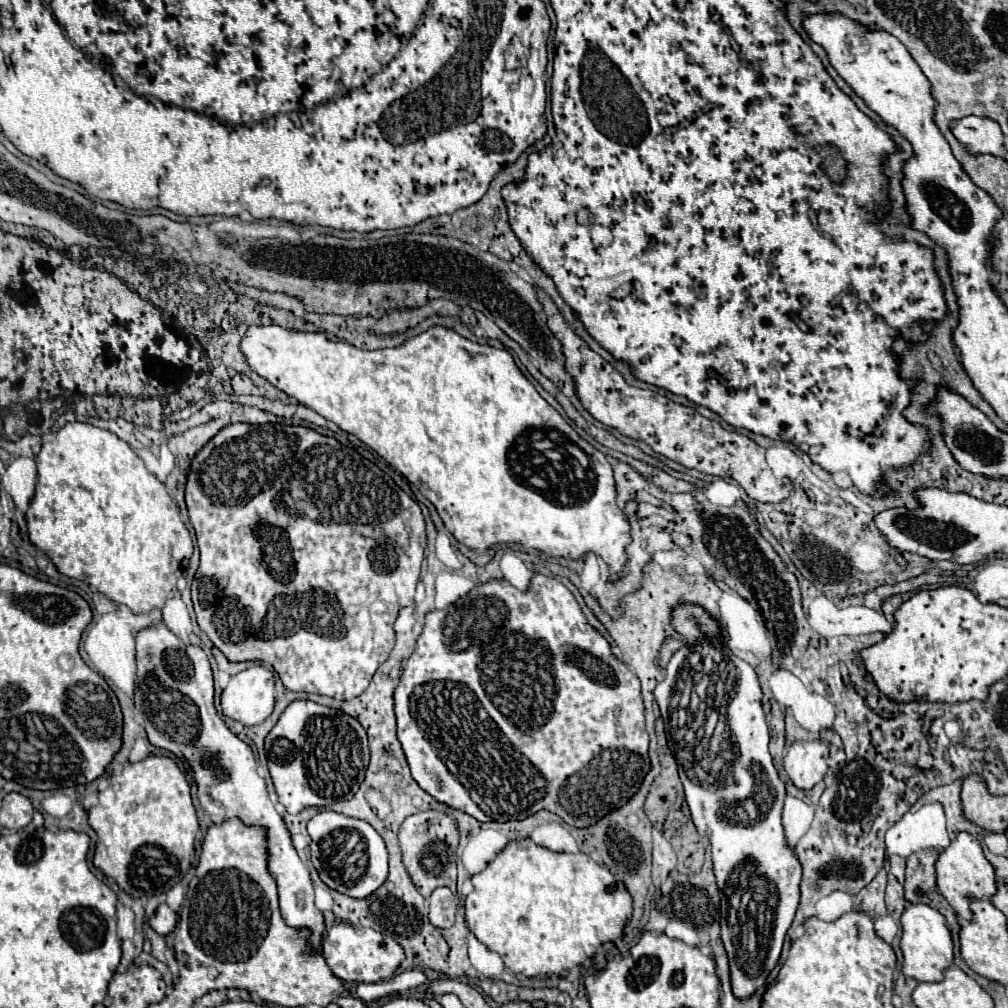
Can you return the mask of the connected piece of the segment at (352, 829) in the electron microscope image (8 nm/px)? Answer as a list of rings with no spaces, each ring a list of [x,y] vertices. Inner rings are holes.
[[[319,811],[309,819],[307,833],[313,839],[311,863],[327,887],[361,899],[383,885],[387,877],[387,849],[381,835],[367,821],[353,819],[335,811]]]

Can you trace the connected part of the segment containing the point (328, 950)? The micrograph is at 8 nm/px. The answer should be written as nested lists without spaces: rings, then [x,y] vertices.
[[[335,921],[331,929],[325,931],[321,939],[321,955],[335,977],[339,977],[341,981],[355,981],[355,983],[387,981],[395,975],[399,963],[403,961],[401,947],[393,941],[393,937],[377,933],[375,929],[355,927],[343,921]]]

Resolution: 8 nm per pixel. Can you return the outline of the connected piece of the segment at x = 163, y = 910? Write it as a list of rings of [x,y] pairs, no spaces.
[[[161,903],[155,911],[155,915],[151,917],[149,925],[155,933],[159,933],[161,937],[167,937],[177,925],[177,913],[167,903]]]

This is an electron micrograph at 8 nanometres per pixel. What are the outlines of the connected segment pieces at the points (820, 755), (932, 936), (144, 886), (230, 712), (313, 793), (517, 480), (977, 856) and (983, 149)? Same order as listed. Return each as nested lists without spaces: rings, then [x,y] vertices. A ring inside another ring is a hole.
[[[821,739],[795,741],[791,743],[783,759],[783,765],[795,787],[809,791],[823,779],[827,771],[827,757],[829,757],[827,741]]]
[[[909,905],[901,915],[901,951],[903,951],[902,973],[917,981],[941,981],[943,971],[953,963],[953,941],[945,925],[945,917],[929,905]]]
[[[151,755],[145,761],[129,763],[119,777],[111,779],[111,785],[99,793],[99,805],[89,809],[89,825],[97,833],[97,849],[93,865],[99,867],[107,877],[115,879],[115,883],[129,897],[155,897],[169,891],[183,877],[183,863],[191,859],[195,853],[195,835],[199,829],[197,813],[191,801],[191,787],[185,781],[183,771],[175,763],[175,759]]]
[[[253,665],[231,677],[221,693],[223,715],[245,727],[265,721],[275,703],[275,677],[263,665]]]
[[[307,699],[293,701],[281,713],[277,725],[265,737],[265,753],[275,783],[275,791],[289,813],[299,813],[305,807],[329,807],[337,801],[351,799],[357,793],[359,783],[365,779],[365,771],[369,765],[367,733],[361,727],[361,723],[337,709],[323,707]]]
[[[251,325],[245,333],[245,337],[241,339],[239,347],[241,347],[249,367],[257,375],[267,379],[277,389],[285,391],[297,403],[317,411],[325,419],[337,423],[343,431],[361,439],[365,445],[369,445],[373,451],[377,451],[391,467],[395,467],[403,477],[407,477],[407,481],[413,483],[437,507],[437,511],[445,523],[445,529],[449,533],[453,533],[453,537],[459,543],[463,543],[475,551],[485,551],[491,545],[499,545],[499,543],[521,543],[525,547],[539,549],[551,557],[569,557],[569,559],[579,559],[589,553],[595,553],[605,559],[613,577],[617,577],[621,573],[621,569],[627,561],[625,547],[631,543],[631,535],[629,535],[631,527],[629,527],[625,513],[615,503],[617,493],[615,493],[615,481],[613,481],[613,471],[611,471],[609,461],[605,459],[605,455],[601,451],[597,451],[591,443],[587,443],[537,393],[537,389],[525,379],[525,375],[513,363],[513,357],[509,351],[471,343],[469,339],[461,337],[459,333],[455,333],[453,329],[443,327],[443,325],[433,325],[431,329],[407,339],[399,347],[393,347],[393,349],[383,347],[383,349],[375,349],[375,351],[363,351],[363,349],[343,343],[343,341],[331,341],[325,337],[323,331],[295,331],[295,329],[285,329],[279,325]],[[545,453],[559,453],[557,457],[561,457],[561,459],[551,459]]]
[[[961,831],[953,837],[951,845],[941,851],[935,863],[937,871],[937,891],[949,901],[949,905],[955,909],[957,917],[961,921],[969,921],[973,917],[969,913],[969,901],[971,899],[991,899],[995,893],[995,873],[991,863],[985,859],[981,843],[977,837]]]
[[[963,117],[955,121],[953,127],[955,137],[969,147],[971,153],[1005,153],[1003,149],[1003,133],[995,121],[985,121],[981,117]]]

